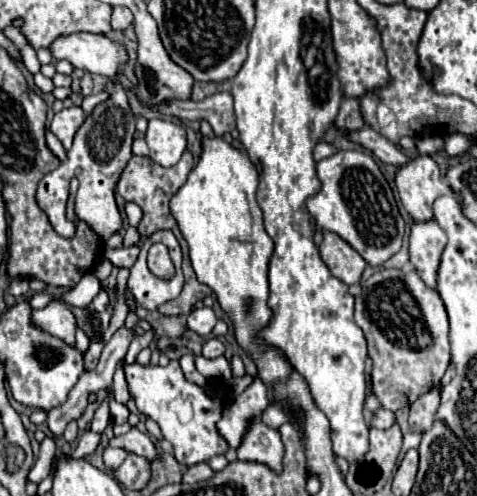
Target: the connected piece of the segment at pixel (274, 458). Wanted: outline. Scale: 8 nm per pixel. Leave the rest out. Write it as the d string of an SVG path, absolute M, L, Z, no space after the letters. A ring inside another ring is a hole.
M256 418L250 424L250 430L246 432L246 436L236 452L238 452L238 460L262 462L276 474L280 474L280 470L282 470L284 444L282 444L280 432L264 426L264 422L260 418Z

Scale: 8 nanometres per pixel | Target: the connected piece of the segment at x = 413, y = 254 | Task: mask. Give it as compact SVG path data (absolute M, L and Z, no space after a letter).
M436 220L412 222L410 226L410 262L416 266L420 278L434 288L436 286L436 266L440 262L440 250L446 246L446 234Z

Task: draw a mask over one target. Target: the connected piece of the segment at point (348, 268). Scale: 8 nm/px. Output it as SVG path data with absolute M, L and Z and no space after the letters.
M322 230L322 234L324 234L324 240L320 246L320 256L324 264L330 268L330 272L346 284L360 282L362 272L366 268L366 262L362 260L362 256L338 234L328 230Z

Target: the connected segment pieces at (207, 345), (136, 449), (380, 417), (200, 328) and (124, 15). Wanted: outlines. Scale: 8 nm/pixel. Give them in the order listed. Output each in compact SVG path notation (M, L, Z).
M208 338L202 346L202 356L204 358L218 358L224 354L224 344L218 338Z
M130 428L130 432L126 432L122 436L114 436L110 440L110 446L126 448L128 452L134 452L138 456L144 456L150 462L158 460L158 450L156 450L154 442L144 432L140 432L138 428Z
M378 408L378 412L374 412L374 418L372 418L370 426L372 426L372 428L388 428L388 426L392 426L394 422L396 422L394 412L384 410L384 408Z
M206 306L204 308L196 308L188 316L188 328L194 330L196 334L200 334L200 336L208 336L208 334L212 334L212 328L214 328L216 320L218 318L216 318L212 308L206 308Z
M124 6L114 8L114 12L112 12L112 28L114 30L126 30L132 22L134 22L134 16L128 8L124 8Z

